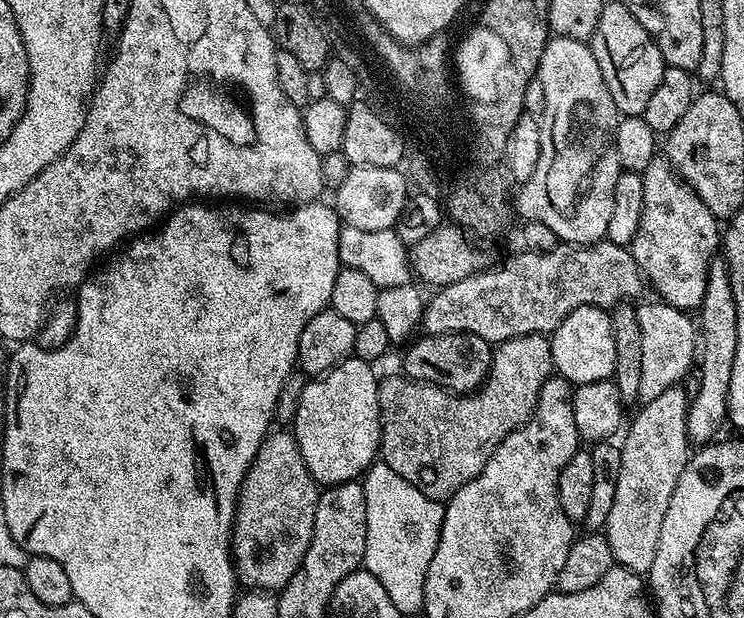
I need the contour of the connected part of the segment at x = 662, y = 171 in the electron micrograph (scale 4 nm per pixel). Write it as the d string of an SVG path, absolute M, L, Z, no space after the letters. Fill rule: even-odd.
M667 155L654 157L640 177L642 218L630 245L634 262L663 303L685 310L699 309L706 294L708 271L722 244L721 221L700 195L677 176Z

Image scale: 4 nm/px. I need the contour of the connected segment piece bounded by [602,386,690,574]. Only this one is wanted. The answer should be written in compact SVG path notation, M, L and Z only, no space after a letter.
M683 387L667 388L658 398L647 401L644 409L627 425L623 433L624 444L619 445L622 470L618 470L618 490L614 494L614 506L610 506L610 518L606 518L602 532L607 536L615 563L637 574L646 574L654 566L654 554L658 554L658 538L662 534L662 518L666 518L666 506L670 506L670 494L678 486L684 467L690 459L688 438L688 402L690 396Z

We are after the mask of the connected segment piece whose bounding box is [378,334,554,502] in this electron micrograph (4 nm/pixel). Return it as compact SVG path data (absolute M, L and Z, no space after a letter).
M547 335L516 336L495 345L492 365L484 383L471 394L457 394L426 384L403 374L388 376L379 381L380 386L380 451L379 459L394 474L402 474L410 486L418 486L431 500L447 502L466 482L470 482L490 462L490 454L514 430L518 430L532 416L542 386L553 375L552 342Z

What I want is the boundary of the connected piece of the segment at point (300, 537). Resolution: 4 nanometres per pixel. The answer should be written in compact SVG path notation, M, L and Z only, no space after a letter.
M291 431L276 432L265 436L264 444L258 450L254 462L240 487L240 497L236 499L236 521L232 524L232 563L236 565L236 578L241 585L252 590L263 590L272 594L282 590L294 578L314 530L314 514L318 506L321 489L318 487Z

